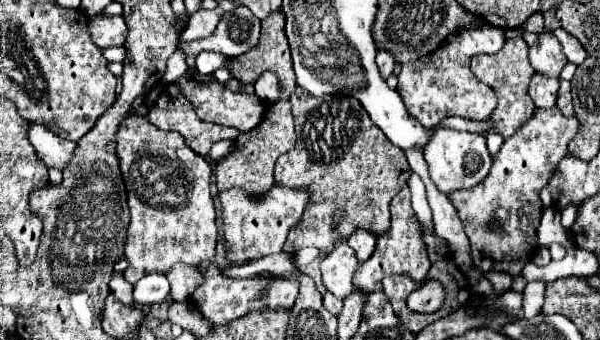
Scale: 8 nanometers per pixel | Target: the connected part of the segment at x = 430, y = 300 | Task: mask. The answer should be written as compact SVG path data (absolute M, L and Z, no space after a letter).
M425 280L425 284L421 284L417 290L413 290L407 296L407 306L413 312L429 314L439 310L443 300L445 300L445 292L441 290L441 284L437 280Z

